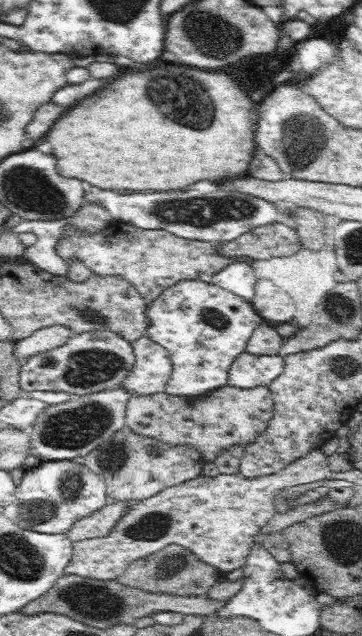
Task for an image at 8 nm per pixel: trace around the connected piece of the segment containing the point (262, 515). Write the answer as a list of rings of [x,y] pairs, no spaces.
[[[320,449],[311,450],[275,474],[255,478],[245,478],[241,474],[219,474],[215,477],[201,474],[183,484],[165,488],[151,498],[133,501],[131,509],[120,522],[117,522],[108,536],[75,541],[73,555],[64,574],[74,574],[95,580],[115,580],[135,560],[155,554],[171,544],[183,546],[203,563],[218,568],[219,571],[229,573],[236,568],[243,568],[253,548],[254,536],[259,534],[260,529],[273,518],[276,497],[285,489],[291,489],[292,486],[316,485],[318,481],[333,480],[333,477],[340,478],[339,473],[329,469],[329,460]]]

